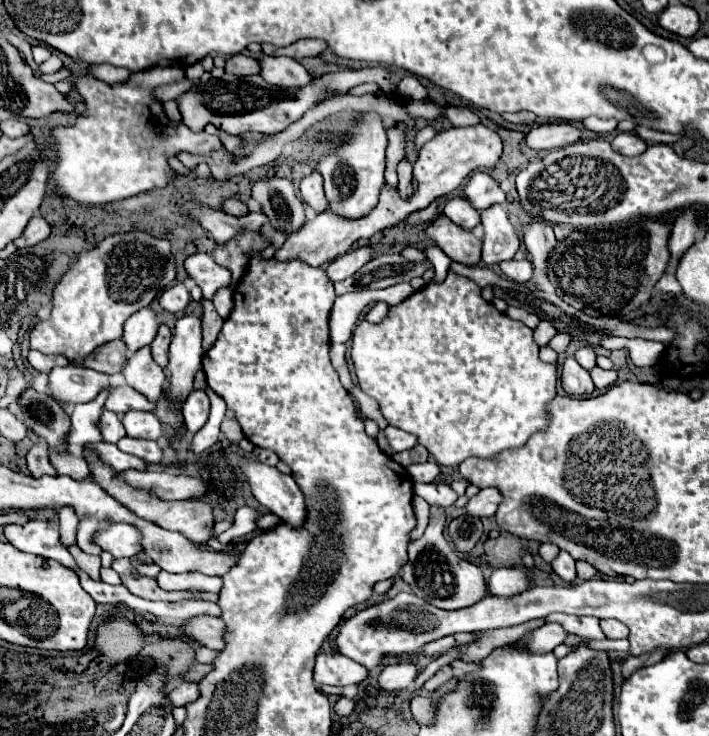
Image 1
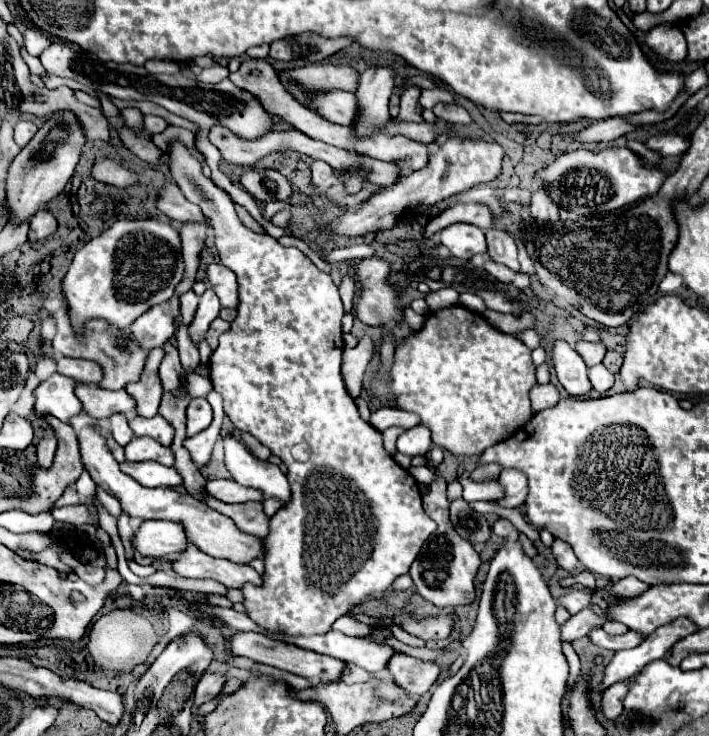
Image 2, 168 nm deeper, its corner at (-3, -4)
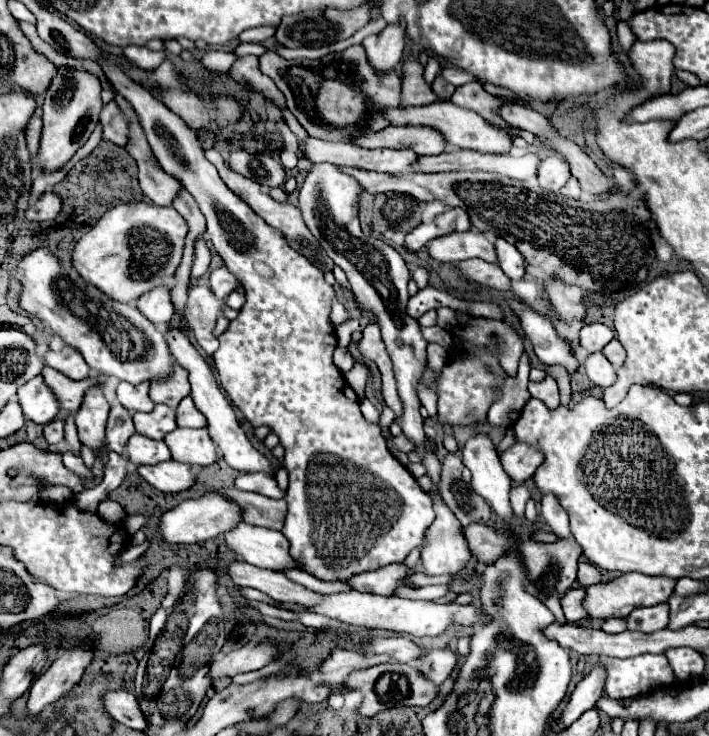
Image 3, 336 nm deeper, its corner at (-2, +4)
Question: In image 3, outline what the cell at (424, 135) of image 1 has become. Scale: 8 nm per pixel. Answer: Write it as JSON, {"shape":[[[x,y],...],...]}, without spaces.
{"shape":[[[430,56],[424,70],[424,77],[429,85],[434,82],[440,67],[438,59],[435,56]]]}

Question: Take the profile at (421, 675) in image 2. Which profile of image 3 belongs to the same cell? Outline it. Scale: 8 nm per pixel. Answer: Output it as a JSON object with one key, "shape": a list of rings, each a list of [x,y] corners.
{"shape":[[[426,651],[426,655],[422,657],[420,671],[422,675],[426,675],[426,679],[434,679],[434,683],[442,685],[456,665],[458,655],[454,651]]]}

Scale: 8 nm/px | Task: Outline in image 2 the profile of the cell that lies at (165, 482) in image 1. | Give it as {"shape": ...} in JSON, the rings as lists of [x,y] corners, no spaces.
{"shape":[[[213,479],[205,483],[205,493],[223,501],[223,503],[245,503],[245,501],[263,501],[257,491],[251,491],[235,481],[227,479]]]}

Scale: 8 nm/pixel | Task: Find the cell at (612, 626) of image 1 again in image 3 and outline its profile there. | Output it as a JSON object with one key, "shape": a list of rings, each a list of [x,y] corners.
{"shape":[[[606,619],[604,625],[602,625],[602,631],[622,633],[622,631],[626,631],[626,619]]]}

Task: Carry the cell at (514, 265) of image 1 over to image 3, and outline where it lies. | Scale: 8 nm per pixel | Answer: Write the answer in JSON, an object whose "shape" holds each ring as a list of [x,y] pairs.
{"shape":[[[468,259],[468,261],[456,263],[456,269],[460,277],[466,279],[468,283],[478,283],[478,285],[498,289],[498,291],[510,289],[510,279],[504,275],[500,265],[496,263],[486,263],[482,259]]]}

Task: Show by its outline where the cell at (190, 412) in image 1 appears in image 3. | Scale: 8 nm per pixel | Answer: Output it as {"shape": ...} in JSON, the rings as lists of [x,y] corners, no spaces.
{"shape":[[[184,397],[176,409],[176,423],[178,427],[206,427],[204,415],[194,407],[192,397]]]}

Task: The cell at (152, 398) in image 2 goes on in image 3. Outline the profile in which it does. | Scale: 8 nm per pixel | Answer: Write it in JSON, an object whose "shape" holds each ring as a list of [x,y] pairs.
{"shape":[[[142,383],[142,385],[118,385],[116,389],[116,395],[118,395],[118,401],[130,411],[130,413],[136,413],[136,411],[152,411],[154,409],[154,403],[152,399],[148,397],[148,387],[150,383]]]}

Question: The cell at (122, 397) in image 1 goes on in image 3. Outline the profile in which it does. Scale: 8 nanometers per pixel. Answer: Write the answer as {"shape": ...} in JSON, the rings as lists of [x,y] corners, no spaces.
{"shape":[[[44,367],[40,375],[44,377],[44,383],[52,391],[52,395],[56,397],[60,407],[68,409],[68,411],[78,411],[88,387],[92,387],[94,383],[102,383],[102,379],[90,379],[90,377],[82,379],[82,381],[72,381],[72,379],[66,379],[66,375],[62,375],[50,367]]]}

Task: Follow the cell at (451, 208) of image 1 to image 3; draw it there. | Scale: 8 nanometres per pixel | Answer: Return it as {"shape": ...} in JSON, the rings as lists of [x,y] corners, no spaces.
{"shape":[[[464,231],[432,239],[428,243],[428,255],[438,263],[458,263],[472,257],[498,263],[494,245],[480,231]]]}

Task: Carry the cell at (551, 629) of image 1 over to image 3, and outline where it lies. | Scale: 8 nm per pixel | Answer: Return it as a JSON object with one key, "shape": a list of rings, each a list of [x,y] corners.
{"shape":[[[626,573],[610,583],[598,583],[594,587],[588,587],[586,597],[584,597],[584,607],[590,617],[594,619],[608,619],[608,617],[628,617],[634,609],[638,607],[650,607],[658,605],[670,599],[674,591],[676,581],[668,577],[650,577],[642,573]]]}

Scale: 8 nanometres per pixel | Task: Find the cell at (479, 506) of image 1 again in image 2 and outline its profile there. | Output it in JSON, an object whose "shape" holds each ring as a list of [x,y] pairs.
{"shape":[[[503,469],[499,475],[499,485],[503,487],[503,497],[497,499],[493,505],[499,507],[521,507],[523,499],[527,497],[527,479],[519,475],[515,469]]]}

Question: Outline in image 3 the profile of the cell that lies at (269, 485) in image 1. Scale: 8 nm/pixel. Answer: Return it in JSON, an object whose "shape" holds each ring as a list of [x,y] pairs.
{"shape":[[[170,325],[170,327],[164,331],[164,337],[166,337],[166,341],[168,341],[168,347],[170,347],[176,363],[188,371],[188,381],[190,381],[190,385],[192,385],[192,393],[190,393],[190,395],[192,395],[192,399],[194,399],[194,405],[196,405],[198,411],[202,411],[202,415],[206,417],[210,437],[212,437],[212,439],[216,441],[216,445],[220,447],[222,457],[226,459],[226,463],[228,463],[230,467],[234,467],[234,469],[238,469],[238,471],[246,471],[246,473],[252,473],[252,471],[274,473],[270,461],[268,461],[262,453],[258,453],[258,451],[250,445],[250,441],[246,439],[244,431],[242,431],[240,425],[238,425],[238,419],[236,419],[236,413],[234,413],[232,405],[228,403],[228,399],[224,397],[222,389],[220,389],[218,383],[216,383],[216,377],[214,377],[212,369],[208,367],[206,359],[198,353],[198,349],[188,341],[186,333],[184,333],[180,327]]]}

